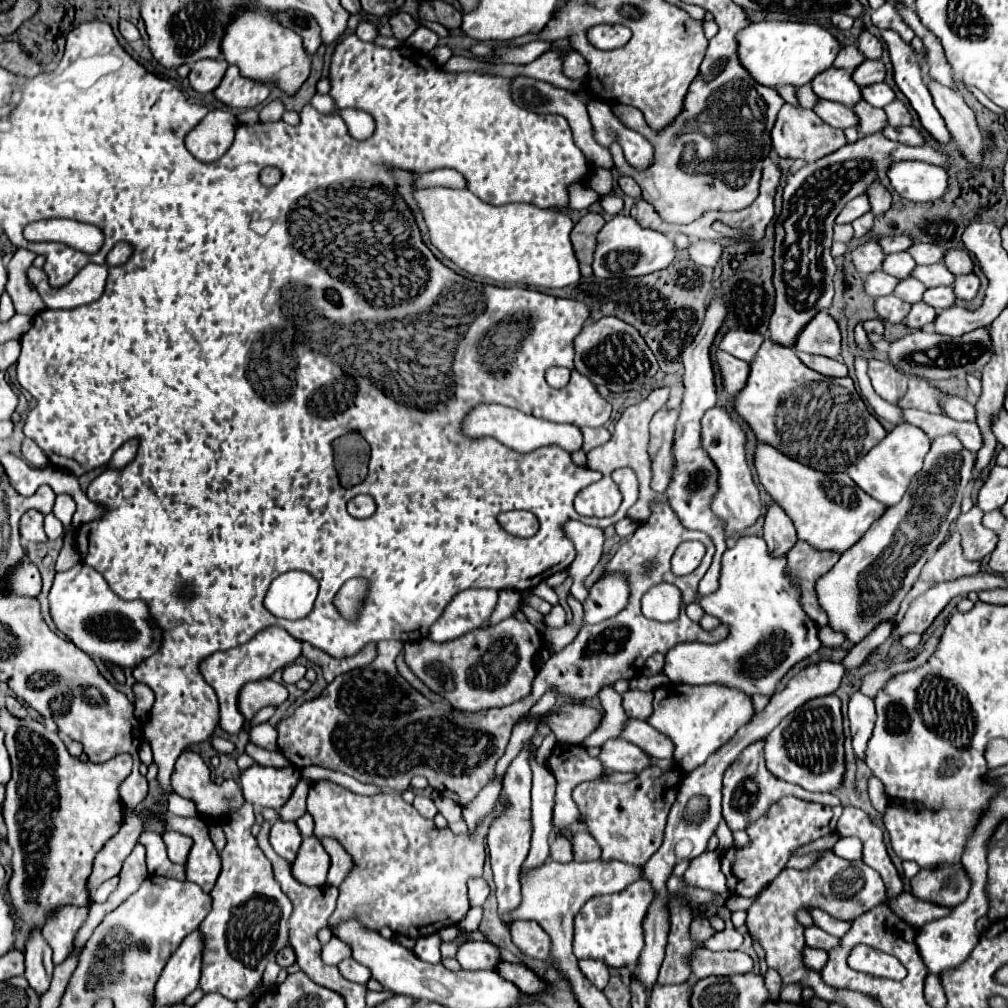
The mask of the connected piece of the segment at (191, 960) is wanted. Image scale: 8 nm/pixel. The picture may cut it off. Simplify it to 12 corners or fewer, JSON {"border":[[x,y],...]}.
{"border":[[191,932],[155,986],[155,1006],[179,1004],[201,976],[205,936]]}

